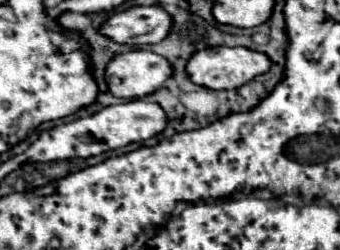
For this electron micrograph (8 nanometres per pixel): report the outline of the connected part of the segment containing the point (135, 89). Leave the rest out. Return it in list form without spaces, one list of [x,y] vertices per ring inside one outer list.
[[[134,49],[114,57],[108,63],[106,77],[112,95],[138,99],[158,91],[172,77],[172,65],[162,55]]]

